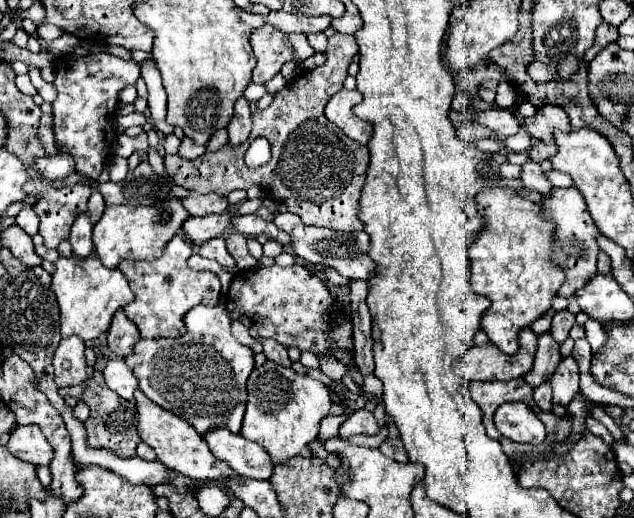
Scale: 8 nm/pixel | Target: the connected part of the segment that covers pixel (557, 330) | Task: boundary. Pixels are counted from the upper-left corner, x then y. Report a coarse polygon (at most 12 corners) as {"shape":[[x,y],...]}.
{"shape":[[568,310],[556,312],[550,328],[552,338],[564,344],[574,314]]}

